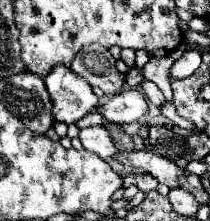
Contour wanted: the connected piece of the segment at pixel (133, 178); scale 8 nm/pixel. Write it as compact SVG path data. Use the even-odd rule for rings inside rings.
M142 173L142 175L126 175L123 178L122 187L127 189L128 185L132 185L132 183L136 183L144 193L148 193L148 191L152 191L152 189L158 187L158 181L152 175L148 175L148 173Z

